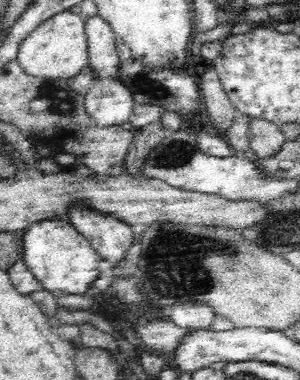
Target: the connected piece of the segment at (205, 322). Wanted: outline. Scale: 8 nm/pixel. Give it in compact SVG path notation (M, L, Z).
M190 300L184 304L174 304L166 318L178 328L210 328L214 316L216 312L208 304Z

